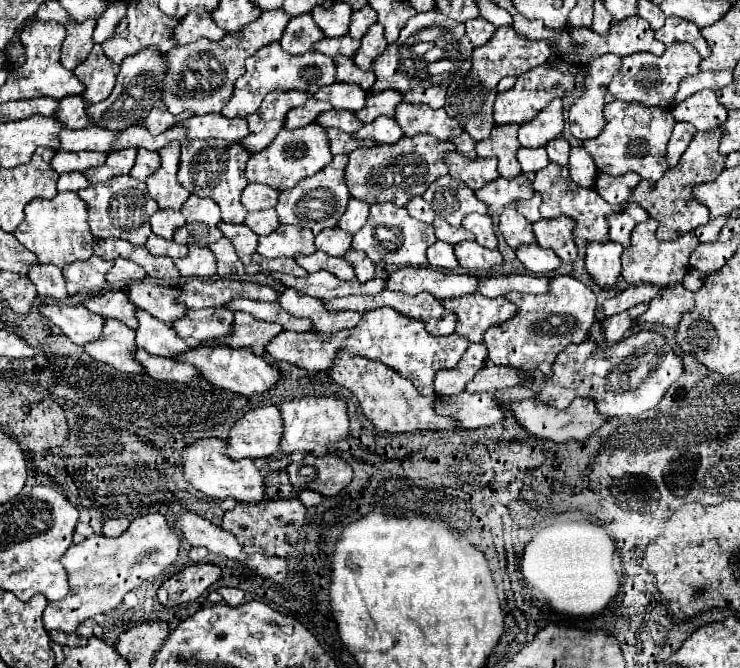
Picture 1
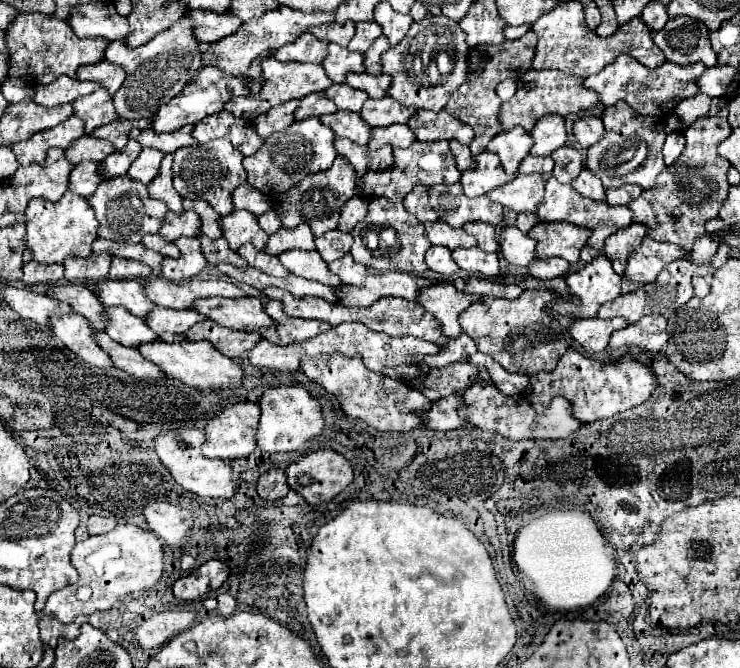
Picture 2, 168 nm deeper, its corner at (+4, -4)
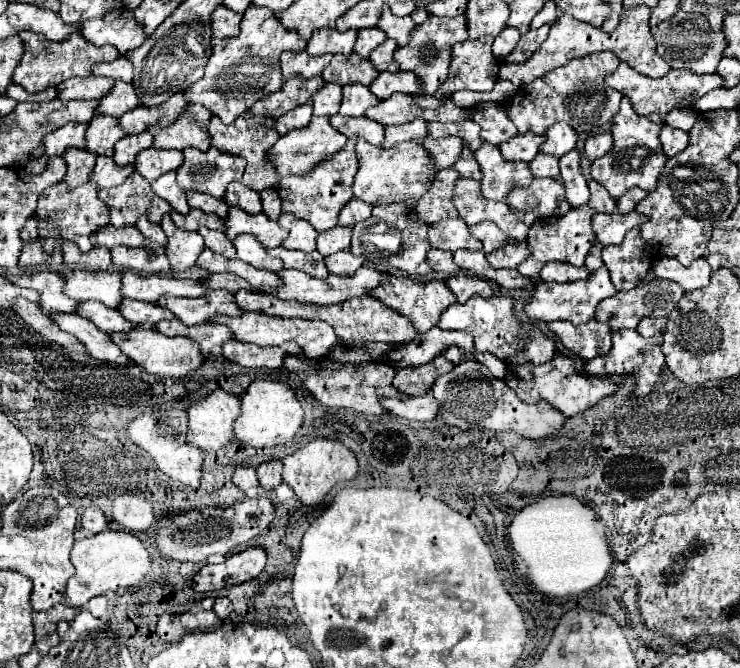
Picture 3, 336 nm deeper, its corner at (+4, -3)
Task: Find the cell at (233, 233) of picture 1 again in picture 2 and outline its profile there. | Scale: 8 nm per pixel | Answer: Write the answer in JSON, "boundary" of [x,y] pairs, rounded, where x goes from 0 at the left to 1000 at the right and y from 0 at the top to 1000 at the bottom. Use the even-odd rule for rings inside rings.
{"boundary":[[[314,316],[297,328],[297,340],[305,361],[311,364],[311,373],[316,376],[322,376],[330,364],[341,364],[349,376],[354,376],[362,361],[362,352],[349,340],[346,322],[338,316]]]}

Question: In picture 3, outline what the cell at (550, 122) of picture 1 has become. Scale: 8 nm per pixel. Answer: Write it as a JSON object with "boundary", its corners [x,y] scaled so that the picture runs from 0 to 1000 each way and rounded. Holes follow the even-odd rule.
{"boundary":[[[754,183],[738,195],[738,213],[732,216],[730,225],[757,237],[765,228],[776,225],[778,213],[781,213],[781,201],[765,183]]]}

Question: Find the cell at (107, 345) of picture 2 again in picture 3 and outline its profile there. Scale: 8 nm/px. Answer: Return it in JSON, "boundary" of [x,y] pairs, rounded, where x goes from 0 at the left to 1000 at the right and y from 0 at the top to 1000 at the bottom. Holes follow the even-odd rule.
{"boundary":[[[76,467],[68,473],[86,497],[97,500],[105,506],[105,512],[114,515],[116,527],[132,539],[141,542],[151,542],[159,548],[178,548],[178,542],[159,524],[159,518],[149,509],[149,503],[132,491],[127,491],[127,485],[105,470],[84,470]]]}

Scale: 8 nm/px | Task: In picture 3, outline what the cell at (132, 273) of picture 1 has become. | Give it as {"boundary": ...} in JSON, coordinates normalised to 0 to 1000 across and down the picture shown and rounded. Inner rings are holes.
{"boundary":[[[195,365],[192,371],[151,371],[151,392],[168,404],[181,404],[186,410],[224,410],[230,395],[224,389],[224,368]]]}

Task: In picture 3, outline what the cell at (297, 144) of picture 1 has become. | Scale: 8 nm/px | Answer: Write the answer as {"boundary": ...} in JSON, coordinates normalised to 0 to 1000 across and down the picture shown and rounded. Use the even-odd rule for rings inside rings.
{"boundary":[[[430,174],[422,177],[419,186],[414,192],[405,195],[395,195],[392,201],[381,204],[368,222],[365,222],[365,234],[376,251],[376,263],[392,263],[392,260],[405,260],[411,263],[414,257],[419,257],[419,251],[424,251],[430,243],[441,240],[443,234],[454,231],[457,225],[462,225],[468,216],[468,204],[462,204],[449,186],[443,174]]]}

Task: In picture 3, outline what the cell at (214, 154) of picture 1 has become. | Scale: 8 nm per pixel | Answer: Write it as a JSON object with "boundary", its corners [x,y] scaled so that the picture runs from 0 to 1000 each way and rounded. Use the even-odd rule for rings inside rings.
{"boundary":[[[265,222],[249,225],[249,246],[241,251],[241,275],[249,284],[276,287],[292,296],[303,296],[305,278],[324,269],[332,251],[332,240],[284,222],[270,228]]]}

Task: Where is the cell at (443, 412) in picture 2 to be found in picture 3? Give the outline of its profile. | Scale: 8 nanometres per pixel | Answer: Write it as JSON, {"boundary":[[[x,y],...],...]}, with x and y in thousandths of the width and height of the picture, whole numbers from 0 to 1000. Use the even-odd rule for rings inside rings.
{"boundary":[[[584,590],[576,593],[562,593],[562,596],[522,596],[516,599],[516,608],[535,623],[551,626],[551,629],[586,629],[592,623],[592,602],[586,599]]]}

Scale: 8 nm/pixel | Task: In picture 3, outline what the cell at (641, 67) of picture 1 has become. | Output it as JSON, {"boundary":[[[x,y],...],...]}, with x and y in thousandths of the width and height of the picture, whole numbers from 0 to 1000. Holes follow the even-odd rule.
{"boundary":[[[838,93],[835,105],[819,117],[819,126],[849,144],[862,174],[873,174],[889,186],[897,186],[897,177],[908,162],[935,162],[938,150],[949,147],[954,138],[965,132],[976,132],[978,120],[970,111],[941,111],[932,105],[905,105],[897,117],[884,120],[884,117],[873,117],[870,111],[854,105],[849,96]]]}

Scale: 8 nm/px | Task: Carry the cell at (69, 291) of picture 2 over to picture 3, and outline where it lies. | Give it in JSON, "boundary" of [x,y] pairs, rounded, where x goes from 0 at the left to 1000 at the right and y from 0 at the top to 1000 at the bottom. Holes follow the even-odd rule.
{"boundary":[[[57,404],[57,407],[41,407],[41,410],[30,410],[30,413],[11,413],[11,419],[22,428],[32,428],[32,431],[43,431],[54,440],[51,446],[51,458],[57,461],[57,467],[103,467],[105,452],[95,449],[86,440],[86,419],[84,413],[78,413],[76,407],[68,404]]]}

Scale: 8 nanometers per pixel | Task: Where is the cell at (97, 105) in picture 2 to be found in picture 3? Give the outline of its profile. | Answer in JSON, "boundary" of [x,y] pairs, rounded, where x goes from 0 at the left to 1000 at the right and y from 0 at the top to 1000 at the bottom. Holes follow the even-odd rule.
{"boundary":[[[157,120],[154,135],[135,150],[135,159],[132,159],[130,171],[146,171],[146,174],[162,177],[165,171],[170,171],[170,168],[176,168],[186,159],[189,159],[189,150],[184,144],[181,129],[173,126],[173,123]]]}

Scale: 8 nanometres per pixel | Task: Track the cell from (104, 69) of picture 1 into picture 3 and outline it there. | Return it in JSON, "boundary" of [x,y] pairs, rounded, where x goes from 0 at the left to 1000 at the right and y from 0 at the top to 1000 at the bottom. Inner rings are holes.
{"boundary":[[[159,84],[154,93],[146,93],[146,96],[127,96],[124,102],[124,111],[130,114],[146,114],[168,123],[178,123],[178,108],[181,108],[181,99],[170,84]]]}

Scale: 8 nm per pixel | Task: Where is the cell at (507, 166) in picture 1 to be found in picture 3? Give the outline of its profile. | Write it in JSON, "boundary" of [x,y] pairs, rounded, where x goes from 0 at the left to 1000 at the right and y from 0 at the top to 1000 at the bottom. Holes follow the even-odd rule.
{"boundary":[[[697,201],[695,207],[684,210],[676,219],[676,228],[684,240],[695,243],[695,240],[708,240],[716,243],[722,240],[722,234],[730,228],[732,213],[738,210],[738,204],[724,204],[724,201]]]}

